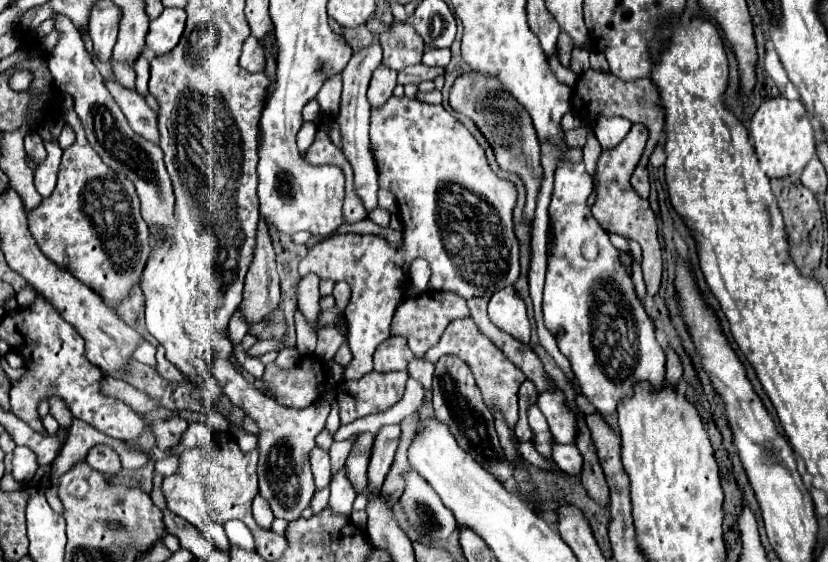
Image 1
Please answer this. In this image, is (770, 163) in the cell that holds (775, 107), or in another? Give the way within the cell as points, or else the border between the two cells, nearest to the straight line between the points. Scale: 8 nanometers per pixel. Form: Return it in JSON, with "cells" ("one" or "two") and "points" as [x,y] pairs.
{"cells":"one","points":[[772,163]]}

